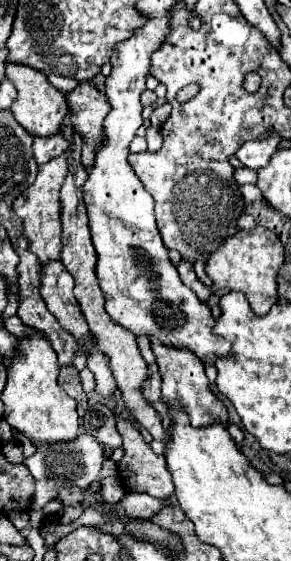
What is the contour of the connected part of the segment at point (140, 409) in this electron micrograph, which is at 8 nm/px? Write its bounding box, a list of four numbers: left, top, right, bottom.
[60,135,164,439]

